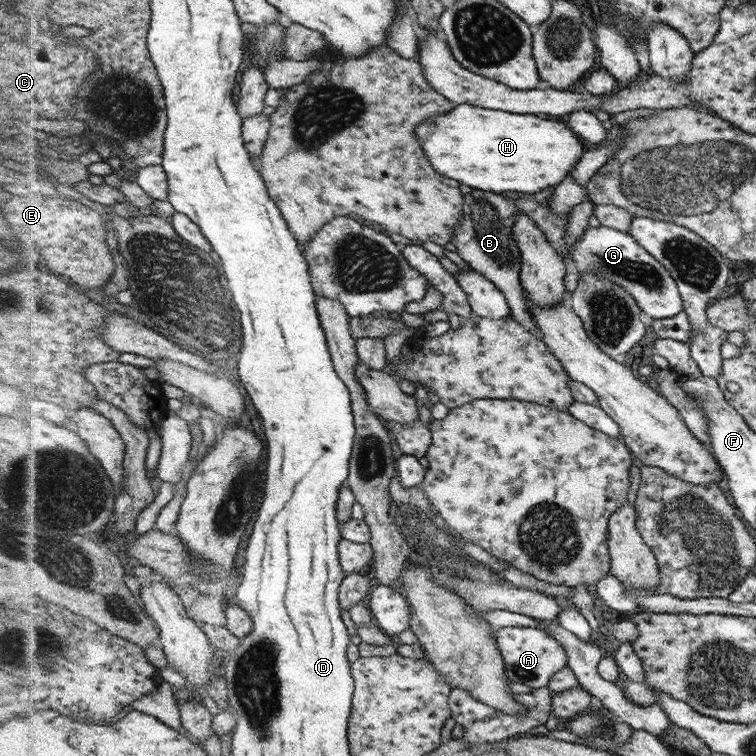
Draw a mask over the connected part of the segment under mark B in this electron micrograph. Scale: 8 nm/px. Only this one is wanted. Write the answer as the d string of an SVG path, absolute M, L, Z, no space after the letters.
M474 189L470 194L465 195L465 207L463 222L459 222L450 243L455 244L458 254L470 268L478 271L478 274L485 275L490 282L495 283L508 299L512 308L510 316L517 319L522 326L525 326L536 338L542 339L536 319L529 310L528 299L525 297L524 288L521 286L521 254L513 235L513 226L518 215L528 215L545 234L550 242L560 241L566 230L566 213L557 216L553 213L551 201L555 189L545 189L534 195L524 195L520 199L504 197L504 194L492 193Z

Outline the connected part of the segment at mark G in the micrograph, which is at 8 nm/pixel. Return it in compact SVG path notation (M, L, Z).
M588 227L569 250L573 265L582 275L593 270L618 286L624 286L637 299L649 319L672 318L682 313L682 297L677 281L658 259L649 253L632 235L610 227Z

